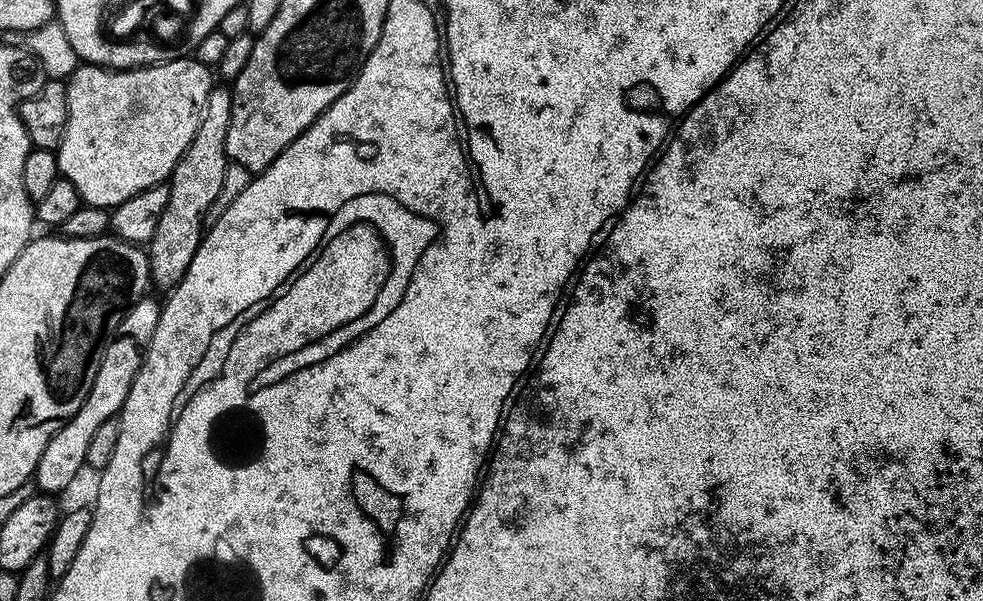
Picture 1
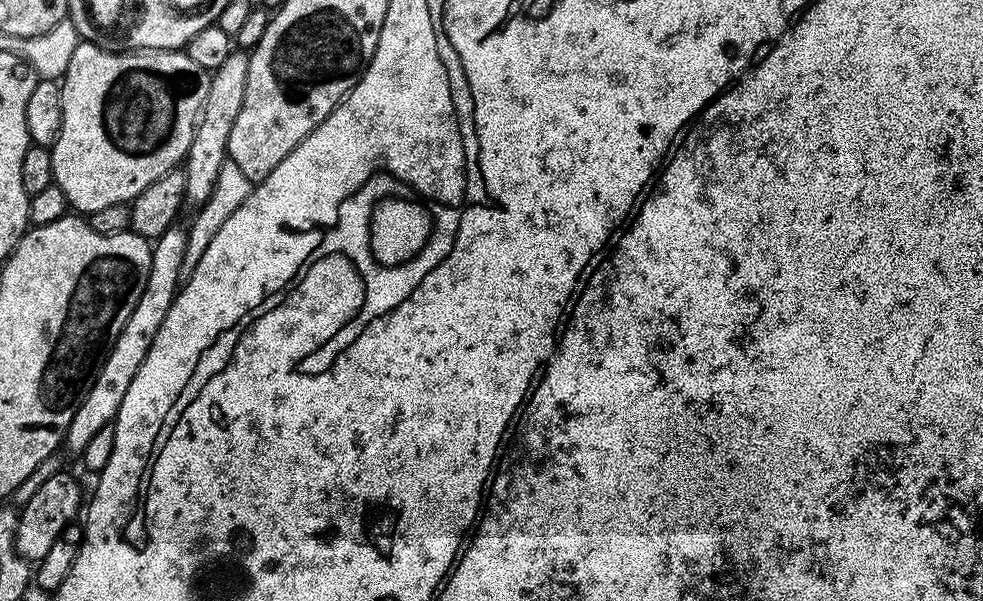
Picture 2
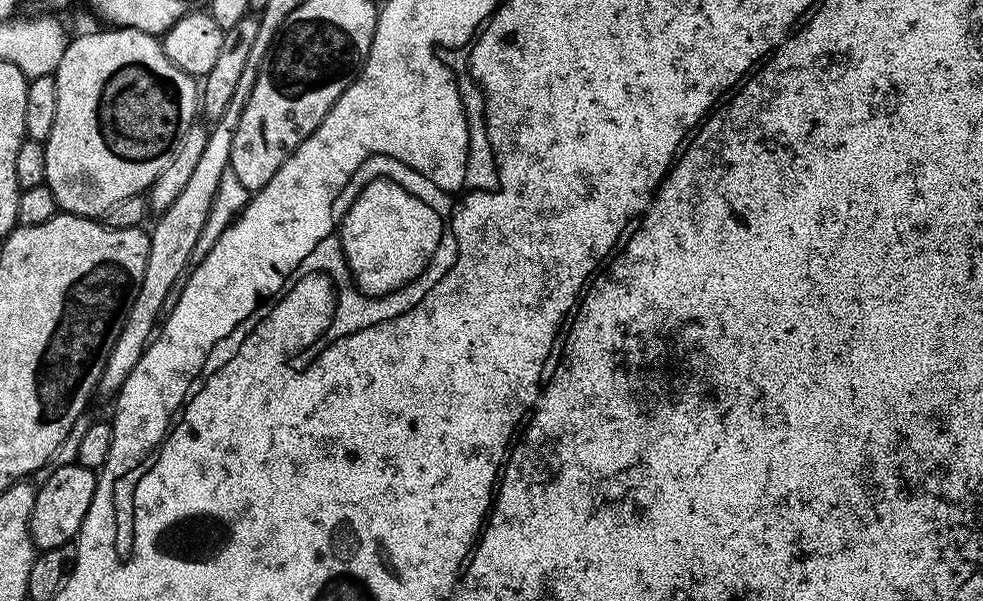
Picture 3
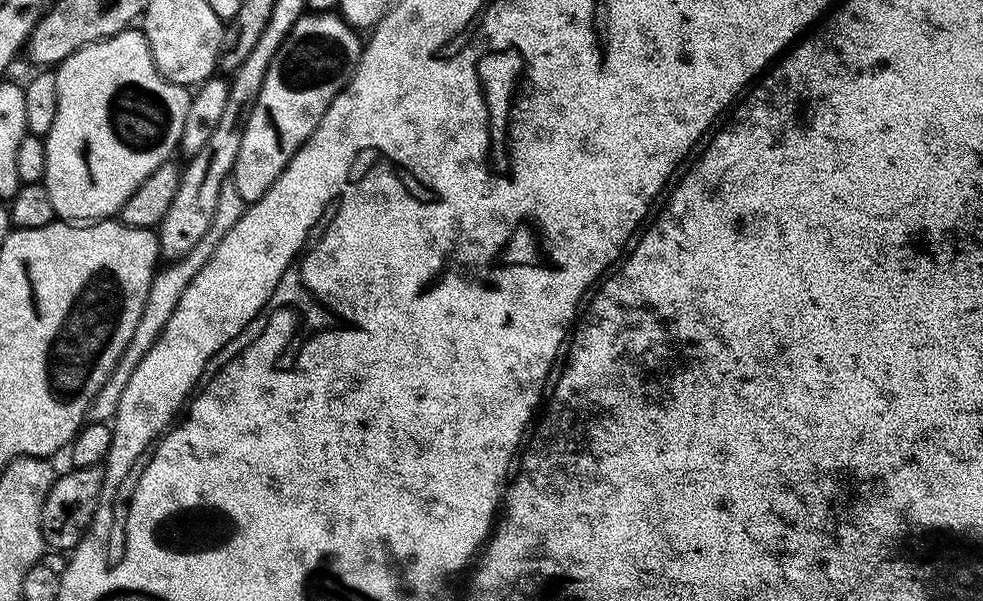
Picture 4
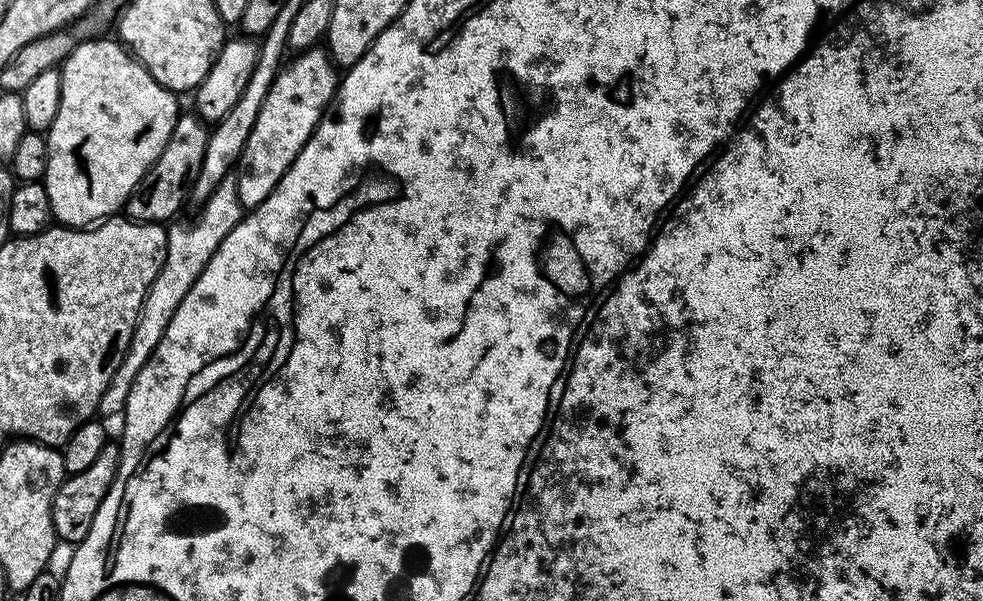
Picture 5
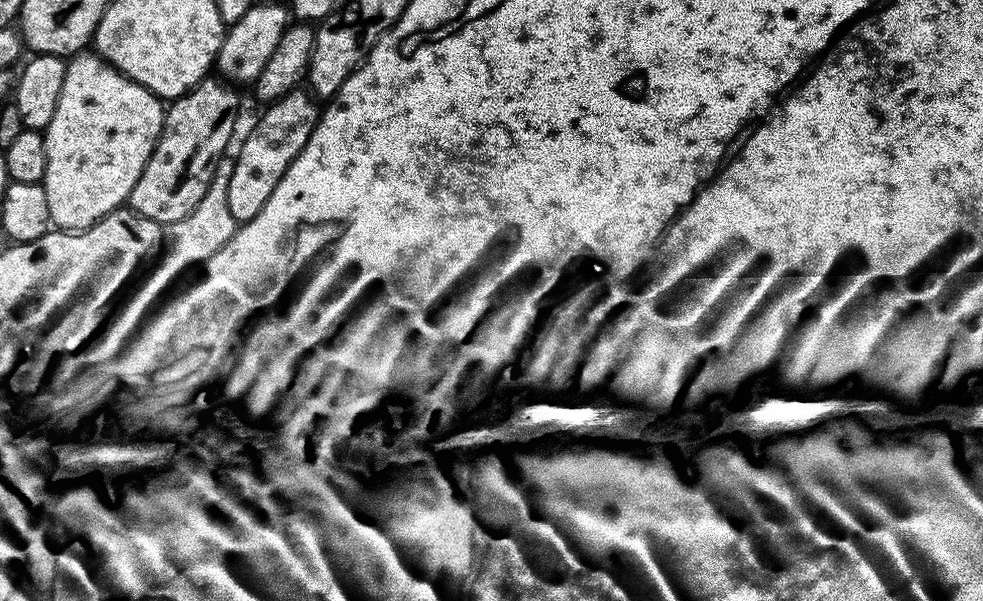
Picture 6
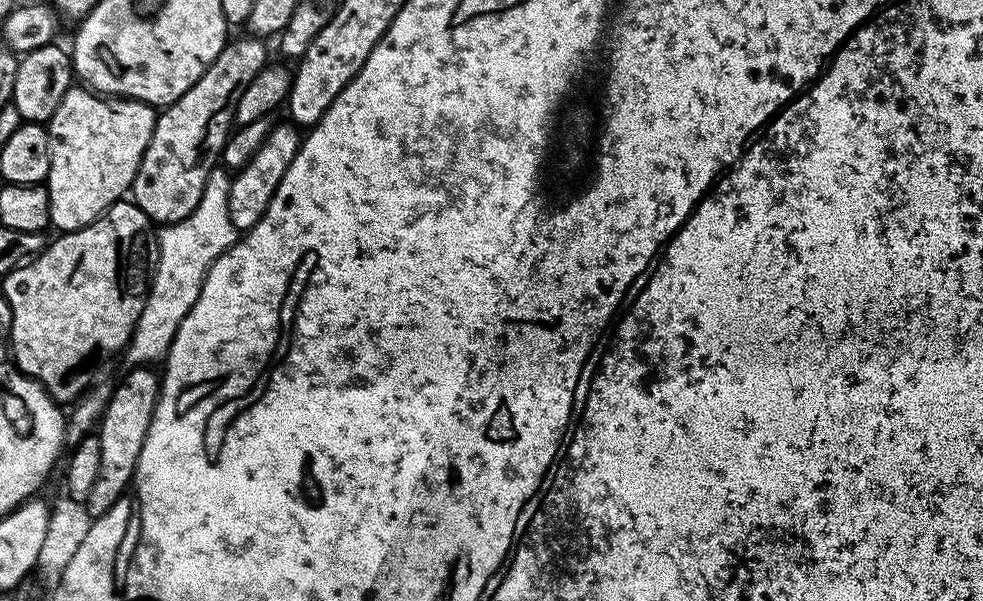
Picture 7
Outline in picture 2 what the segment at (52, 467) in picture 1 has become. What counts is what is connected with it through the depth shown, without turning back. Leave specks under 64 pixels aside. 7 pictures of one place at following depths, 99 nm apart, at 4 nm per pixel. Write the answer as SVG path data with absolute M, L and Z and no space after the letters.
M173 226L166 230L152 244L152 261L150 262L150 278L146 278L146 290L142 290L142 298L138 302L135 314L128 319L112 347L108 349L94 379L88 385L88 391L80 399L80 405L74 410L74 418L68 423L66 448L76 454L83 454L87 444L94 439L94 434L102 430L102 426L113 423L122 406L122 398L126 398L126 389L138 374L138 366L146 358L150 346L154 342L154 334L158 326L162 326L162 318L170 310L172 300L180 287L178 269L182 266L182 254L186 254L187 231L183 227Z

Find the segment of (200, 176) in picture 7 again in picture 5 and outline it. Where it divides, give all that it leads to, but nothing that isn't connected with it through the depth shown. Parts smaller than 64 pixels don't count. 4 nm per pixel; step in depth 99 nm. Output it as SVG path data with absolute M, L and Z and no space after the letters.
M195 114L176 117L170 142L166 142L162 154L158 154L148 173L130 194L126 205L127 219L145 224L164 224L171 216L179 214L180 207L189 203L194 182L198 182L198 170L202 170L202 158L206 158L209 131L209 125Z

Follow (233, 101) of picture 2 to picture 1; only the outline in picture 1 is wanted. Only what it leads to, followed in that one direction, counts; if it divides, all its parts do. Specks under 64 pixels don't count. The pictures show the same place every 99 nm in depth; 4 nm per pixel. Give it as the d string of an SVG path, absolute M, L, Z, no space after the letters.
M213 86L206 98L198 130L172 171L168 184L170 202L166 202L166 210L162 210L162 218L158 218L158 230L154 230L154 238L146 245L150 280L155 287L157 284L163 290L171 290L180 284L204 238L204 215L206 210L210 210L210 202L218 198L218 190L222 190L222 178L226 178L230 163L226 154L226 134L230 130L231 113L231 91L227 87Z

